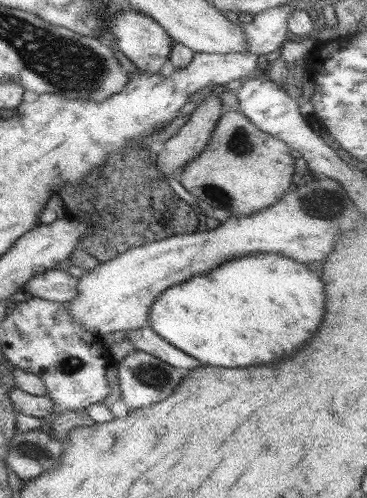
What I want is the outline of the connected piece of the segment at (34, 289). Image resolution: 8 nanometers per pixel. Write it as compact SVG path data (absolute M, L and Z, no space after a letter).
M61 267L46 270L32 276L24 283L20 294L29 293L33 297L47 299L56 303L70 302L77 295L78 280Z

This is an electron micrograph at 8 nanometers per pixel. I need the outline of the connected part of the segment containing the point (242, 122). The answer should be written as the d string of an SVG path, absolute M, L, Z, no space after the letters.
M239 110L227 111L220 115L205 149L181 169L177 180L207 210L222 207L232 216L249 216L275 204L283 193L293 187L291 176L294 173L294 164L295 159L283 142L259 130Z

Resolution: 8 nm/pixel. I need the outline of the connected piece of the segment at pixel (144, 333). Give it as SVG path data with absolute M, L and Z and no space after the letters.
M147 325L137 330L126 331L125 337L129 337L137 351L150 354L180 371L187 372L200 367L199 360L191 358L187 353L171 346L166 340L157 336Z

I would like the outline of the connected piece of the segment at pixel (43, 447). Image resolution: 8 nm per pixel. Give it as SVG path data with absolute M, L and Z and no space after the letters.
M39 428L18 431L5 455L9 468L26 482L53 466L62 453L63 442Z

